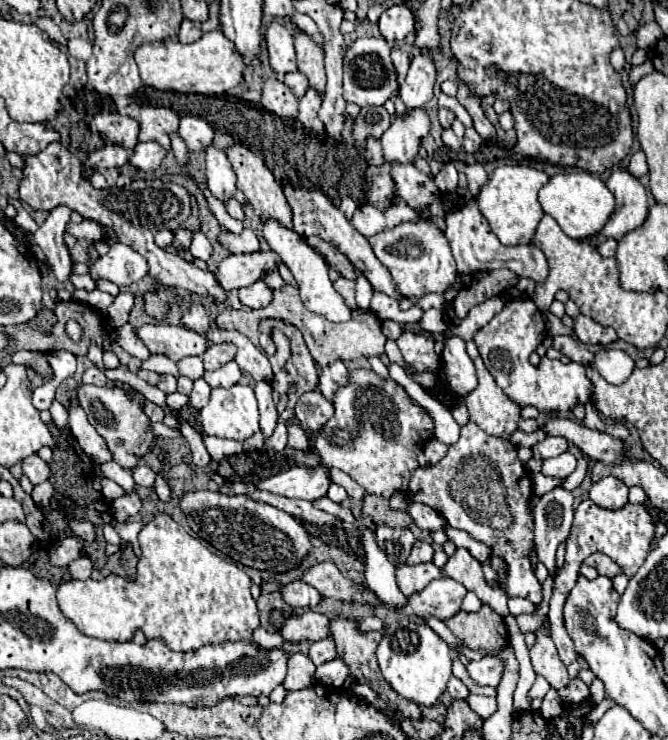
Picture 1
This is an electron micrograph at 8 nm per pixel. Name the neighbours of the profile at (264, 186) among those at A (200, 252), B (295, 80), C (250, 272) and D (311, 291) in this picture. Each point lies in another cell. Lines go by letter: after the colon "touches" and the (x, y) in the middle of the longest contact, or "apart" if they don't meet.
A: apart
B: apart
C: apart
D: touches (278, 220)

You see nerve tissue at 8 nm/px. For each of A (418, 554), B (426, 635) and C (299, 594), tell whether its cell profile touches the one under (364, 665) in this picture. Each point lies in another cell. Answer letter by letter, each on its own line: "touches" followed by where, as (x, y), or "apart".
A: apart
B: touches (386, 679)
C: apart

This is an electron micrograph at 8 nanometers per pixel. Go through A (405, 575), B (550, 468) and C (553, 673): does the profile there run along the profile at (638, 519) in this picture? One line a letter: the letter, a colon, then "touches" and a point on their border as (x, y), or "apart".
A: apart
B: apart
C: touches (554, 645)

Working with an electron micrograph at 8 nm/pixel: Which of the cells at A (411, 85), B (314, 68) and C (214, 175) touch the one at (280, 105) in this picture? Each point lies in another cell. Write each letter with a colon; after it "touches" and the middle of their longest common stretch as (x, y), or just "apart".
A: apart
B: apart
C: apart

